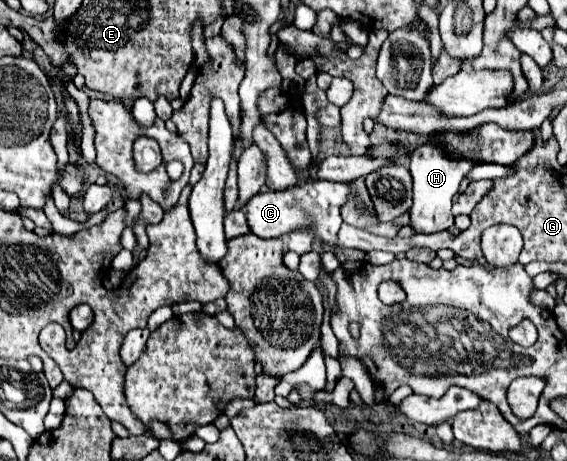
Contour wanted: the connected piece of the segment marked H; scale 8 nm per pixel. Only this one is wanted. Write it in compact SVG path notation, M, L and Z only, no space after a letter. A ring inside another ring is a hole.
M426 141L410 153L410 173L414 179L414 205L410 209L412 229L416 233L434 233L446 231L454 225L452 215L452 197L458 193L460 181L470 173L476 163L468 157L448 155L438 141Z

